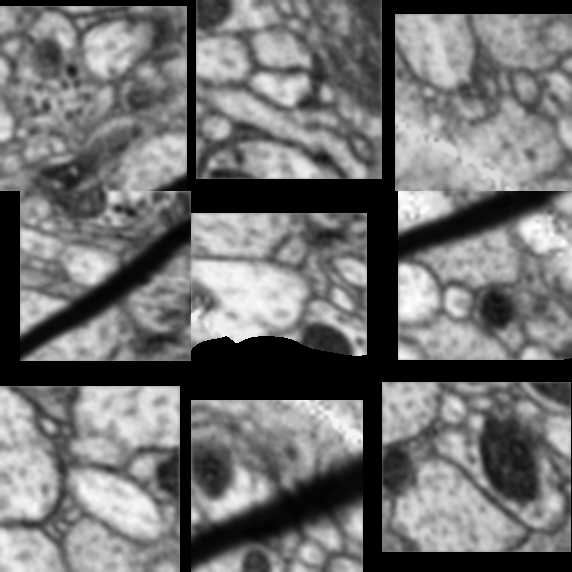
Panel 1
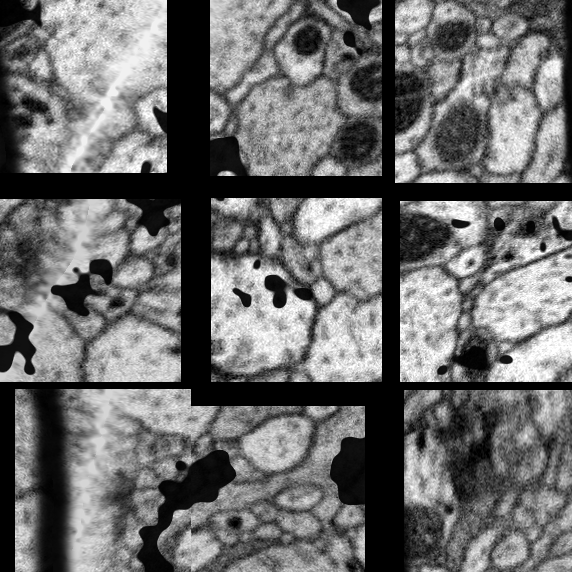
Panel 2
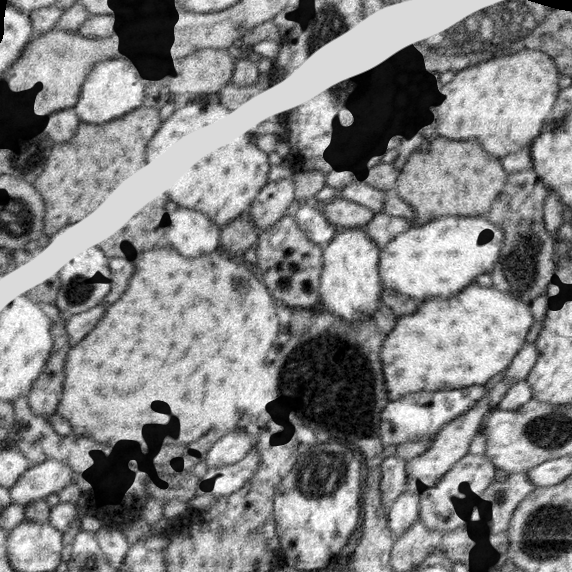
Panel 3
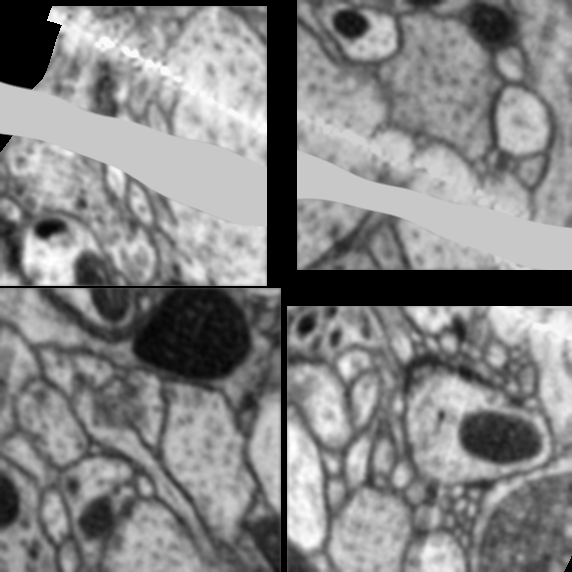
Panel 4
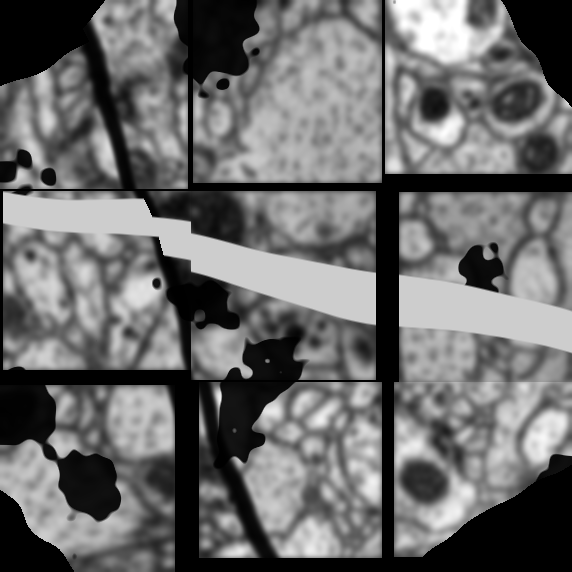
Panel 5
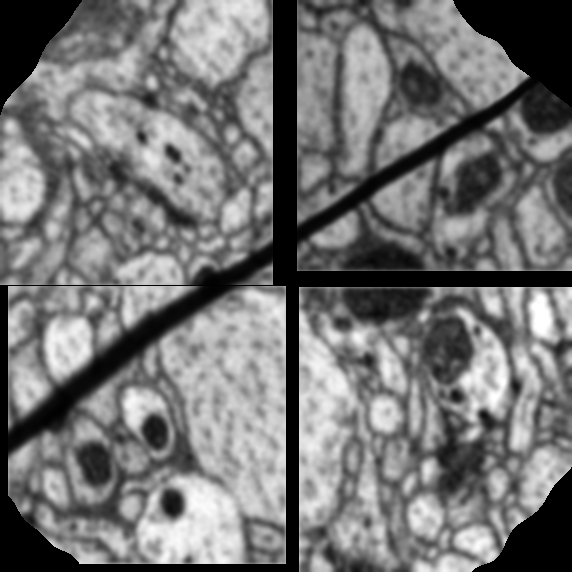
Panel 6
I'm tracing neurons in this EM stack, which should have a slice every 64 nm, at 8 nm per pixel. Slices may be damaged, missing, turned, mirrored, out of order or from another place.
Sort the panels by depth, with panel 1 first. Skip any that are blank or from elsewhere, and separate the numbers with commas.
1, 6, 2, 5, 3, 4

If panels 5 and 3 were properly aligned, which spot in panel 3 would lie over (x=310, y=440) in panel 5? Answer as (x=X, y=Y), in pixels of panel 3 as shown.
(x=382, y=183)

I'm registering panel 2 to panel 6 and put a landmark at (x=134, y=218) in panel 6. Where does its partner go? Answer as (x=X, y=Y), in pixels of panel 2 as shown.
(x=139, y=459)

